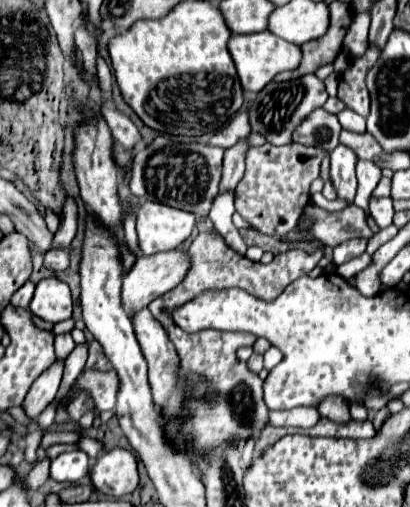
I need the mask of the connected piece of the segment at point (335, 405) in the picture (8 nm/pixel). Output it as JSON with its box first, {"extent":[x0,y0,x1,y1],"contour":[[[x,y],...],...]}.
{"extent":[318,397,350,423],"contour":[[[326,397],[320,407],[318,407],[322,417],[330,417],[336,423],[350,423],[350,411],[348,411],[348,403],[342,397]]]}

